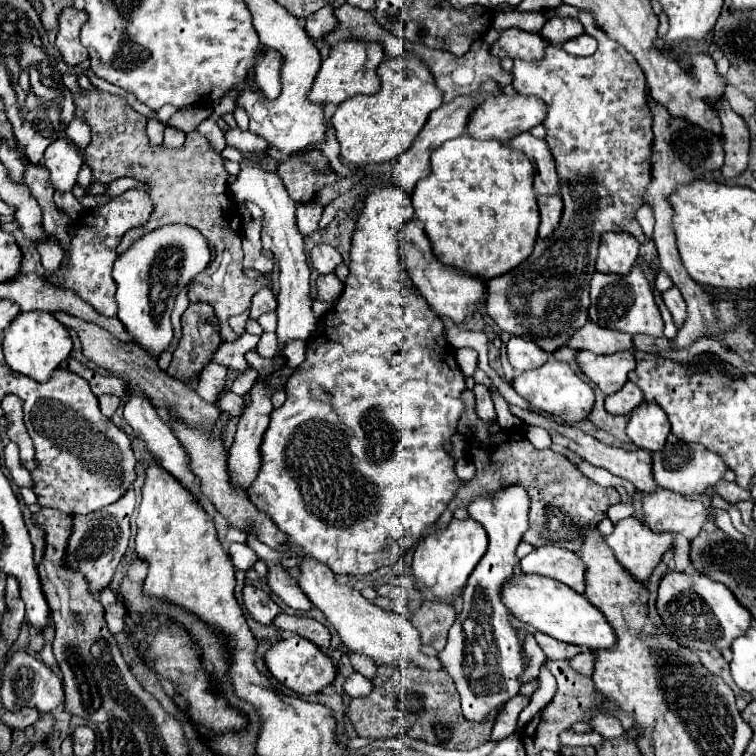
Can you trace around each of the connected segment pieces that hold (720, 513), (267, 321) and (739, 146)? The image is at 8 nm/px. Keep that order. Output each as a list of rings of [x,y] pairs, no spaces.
[[[710,506],[709,509],[715,514],[715,522],[720,529],[725,530],[725,533],[729,534],[729,537],[735,538],[739,543],[745,544],[744,536],[734,528],[727,511],[717,509],[713,506]]]
[[[270,312],[262,315],[258,320],[264,332],[275,332],[277,328],[276,312]]]
[[[728,101],[720,103],[720,121],[724,133],[724,151],[726,161],[722,165],[724,179],[734,179],[748,167],[748,151],[750,151],[750,135],[744,119],[732,111]]]

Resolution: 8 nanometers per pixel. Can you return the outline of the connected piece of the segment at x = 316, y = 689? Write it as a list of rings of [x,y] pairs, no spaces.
[[[290,635],[274,643],[264,653],[264,663],[276,681],[280,681],[296,693],[320,693],[336,679],[336,667],[332,659],[326,653],[322,653],[316,645],[312,645],[308,639],[302,639],[298,635]]]

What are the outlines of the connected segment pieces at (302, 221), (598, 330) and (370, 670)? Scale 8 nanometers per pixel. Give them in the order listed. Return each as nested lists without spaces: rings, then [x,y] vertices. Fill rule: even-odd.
[[[310,202],[305,204],[298,203],[296,208],[298,208],[295,213],[296,222],[302,235],[306,236],[315,232],[323,213],[323,206],[318,204],[318,202]]]
[[[590,321],[568,339],[568,347],[576,349],[576,351],[588,349],[588,351],[598,353],[598,355],[618,353],[618,351],[624,351],[624,349],[634,351],[632,335],[612,331],[612,329],[604,329],[604,327],[598,327],[596,323],[590,323]]]
[[[350,653],[350,663],[352,667],[362,673],[366,679],[372,679],[374,677],[374,663],[372,659],[368,659],[366,655],[360,655],[360,653]]]

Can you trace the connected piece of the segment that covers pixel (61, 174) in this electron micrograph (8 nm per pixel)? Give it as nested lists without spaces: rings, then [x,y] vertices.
[[[68,139],[54,141],[44,153],[44,165],[50,171],[50,181],[56,187],[56,191],[66,193],[76,187],[82,159],[72,141]]]

